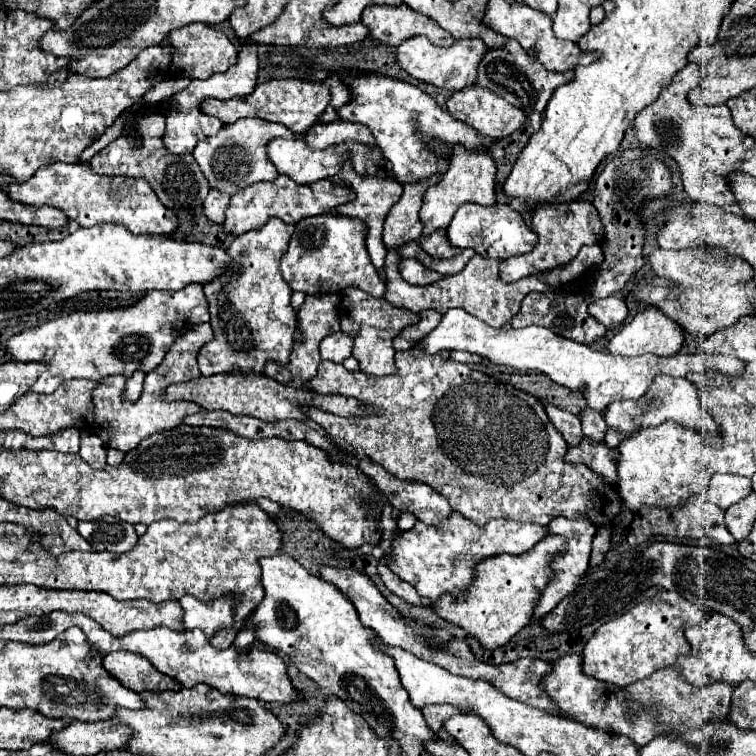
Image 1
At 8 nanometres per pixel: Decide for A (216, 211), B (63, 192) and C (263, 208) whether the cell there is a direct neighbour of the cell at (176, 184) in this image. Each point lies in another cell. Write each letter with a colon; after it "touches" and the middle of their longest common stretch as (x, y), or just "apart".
A: touches (206, 196)
B: touches (135, 177)
C: apart

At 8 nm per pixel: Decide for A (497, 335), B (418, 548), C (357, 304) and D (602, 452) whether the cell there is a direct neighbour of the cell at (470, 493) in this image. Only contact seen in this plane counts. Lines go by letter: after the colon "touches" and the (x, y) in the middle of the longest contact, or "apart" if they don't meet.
A: touches (431, 353)
B: touches (496, 518)
C: touches (383, 375)
D: touches (588, 468)

